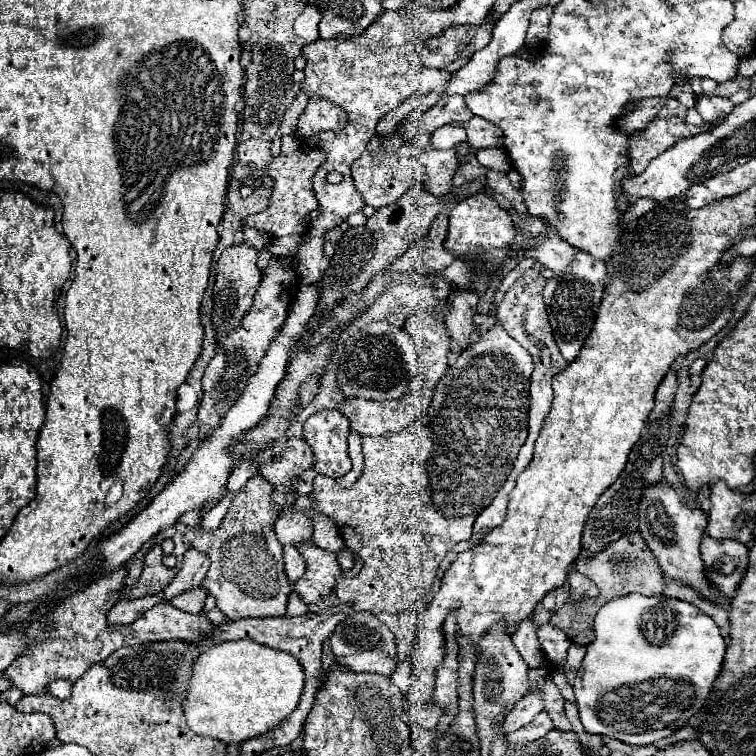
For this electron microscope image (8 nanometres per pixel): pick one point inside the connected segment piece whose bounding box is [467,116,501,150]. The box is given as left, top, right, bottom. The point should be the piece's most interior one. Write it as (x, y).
(477, 129)

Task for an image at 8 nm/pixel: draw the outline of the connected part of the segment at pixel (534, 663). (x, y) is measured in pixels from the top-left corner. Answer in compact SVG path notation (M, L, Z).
M527 618L519 624L519 630L513 634L513 644L529 668L539 668L543 664L545 654L541 650L539 640L537 640L533 618Z

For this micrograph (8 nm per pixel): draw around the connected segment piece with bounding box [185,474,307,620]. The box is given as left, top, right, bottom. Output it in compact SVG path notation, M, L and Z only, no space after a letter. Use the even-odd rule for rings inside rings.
M255 474L251 482L237 494L233 506L225 514L225 520L215 532L203 532L201 526L185 532L185 542L191 548L209 554L211 566L201 586L217 598L217 608L231 620L285 616L287 598L293 590L289 581L294 584L307 570L299 550L293 545L285 545L283 550L275 538L273 522L277 518L277 510L271 504L271 494L273 486L267 484L263 476ZM283 559L289 580L283 574Z

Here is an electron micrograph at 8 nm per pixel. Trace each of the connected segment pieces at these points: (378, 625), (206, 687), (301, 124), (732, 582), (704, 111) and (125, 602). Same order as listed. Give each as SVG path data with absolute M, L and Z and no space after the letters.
M355 612L353 616L347 616L341 624L337 624L329 642L337 662L349 666L353 672L377 672L383 676L391 676L397 668L395 636L371 612Z
M253 640L213 644L193 666L189 696L183 702L189 728L227 744L241 744L279 726L299 704L305 672L295 656Z
M311 96L307 108L299 116L295 132L299 138L311 138L319 132L341 130L345 124L347 124L347 114L343 108L335 106L333 102L327 102L325 98Z
M703 536L701 540L701 558L705 564L707 580L725 596L733 596L737 584L741 582L745 570L747 570L747 546L741 546L737 540L713 540L709 536Z
M701 98L697 104L697 112L703 116L707 124L717 124L733 108L735 104L731 102L731 98Z
M153 594L153 596L145 596L145 598L137 598L137 600L131 600L131 598L123 598L119 600L107 614L107 620L111 624L131 624L135 622L145 610L153 608L155 604L163 602L165 596L163 594Z

